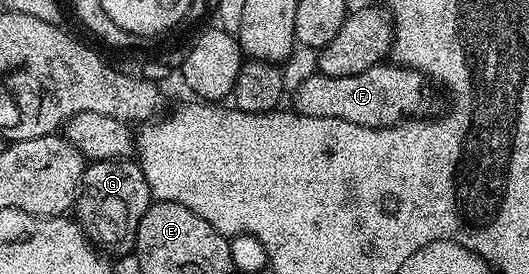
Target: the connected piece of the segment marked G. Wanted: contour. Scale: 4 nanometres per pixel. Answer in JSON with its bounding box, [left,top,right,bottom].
[75,158,150,254]

